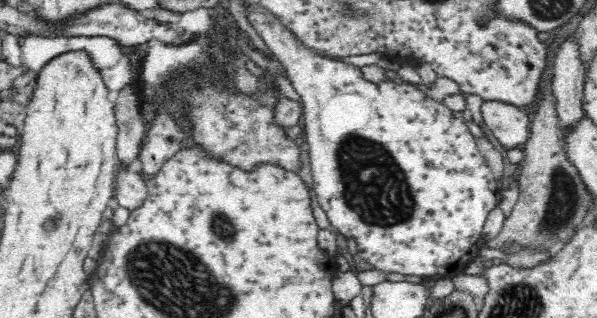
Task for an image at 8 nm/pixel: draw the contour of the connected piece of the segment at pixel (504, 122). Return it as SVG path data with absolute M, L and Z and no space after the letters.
M484 100L481 113L483 125L506 150L525 144L529 139L530 119L519 107Z

